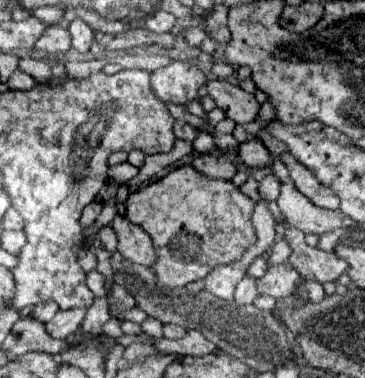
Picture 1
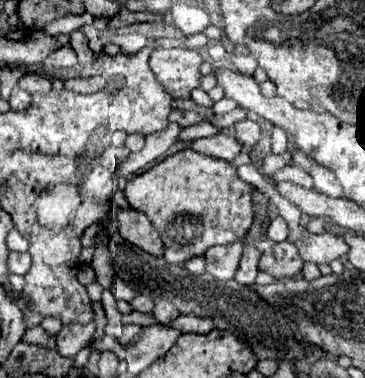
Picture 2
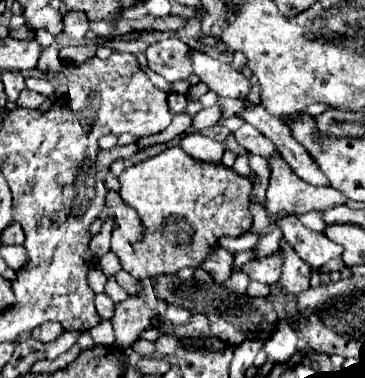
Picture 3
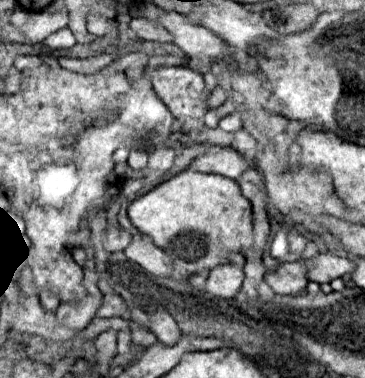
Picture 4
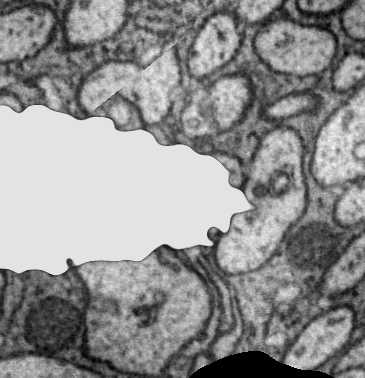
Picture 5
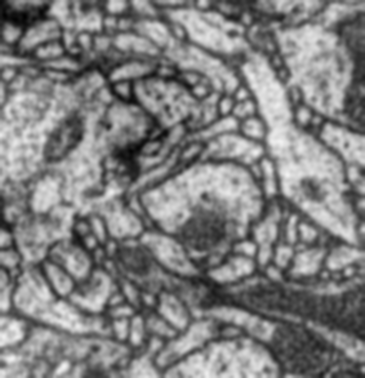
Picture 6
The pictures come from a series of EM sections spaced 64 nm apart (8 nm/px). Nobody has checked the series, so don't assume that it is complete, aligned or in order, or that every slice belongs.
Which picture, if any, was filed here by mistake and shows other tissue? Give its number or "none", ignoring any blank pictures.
5

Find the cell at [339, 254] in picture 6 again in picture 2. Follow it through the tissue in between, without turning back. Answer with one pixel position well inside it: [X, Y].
[322, 248]

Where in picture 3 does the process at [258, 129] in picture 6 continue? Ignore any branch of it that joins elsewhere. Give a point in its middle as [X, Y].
[252, 140]

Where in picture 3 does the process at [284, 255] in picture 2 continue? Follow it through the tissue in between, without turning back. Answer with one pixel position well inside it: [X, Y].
[267, 270]

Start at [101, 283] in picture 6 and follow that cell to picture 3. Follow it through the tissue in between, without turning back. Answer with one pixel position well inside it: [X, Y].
[61, 347]

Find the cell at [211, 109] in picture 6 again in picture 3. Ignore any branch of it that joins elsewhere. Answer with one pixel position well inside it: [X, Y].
[170, 57]

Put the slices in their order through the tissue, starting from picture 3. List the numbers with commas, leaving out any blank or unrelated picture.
3, 1, 2, 4, 6

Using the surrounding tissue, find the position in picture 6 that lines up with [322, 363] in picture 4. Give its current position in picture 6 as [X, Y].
[334, 351]

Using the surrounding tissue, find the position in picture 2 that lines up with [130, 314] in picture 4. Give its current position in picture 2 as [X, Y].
[127, 295]

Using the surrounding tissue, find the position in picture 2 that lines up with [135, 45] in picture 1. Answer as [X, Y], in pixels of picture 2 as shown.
[132, 26]

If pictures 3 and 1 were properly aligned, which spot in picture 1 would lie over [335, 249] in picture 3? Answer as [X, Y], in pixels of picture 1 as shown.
[340, 267]

